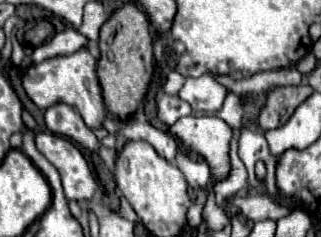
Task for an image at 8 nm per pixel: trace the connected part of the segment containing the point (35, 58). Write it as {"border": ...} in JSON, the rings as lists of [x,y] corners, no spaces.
{"border":[[[66,28],[62,32],[56,32],[52,40],[36,46],[32,52],[32,62],[44,62],[46,58],[74,54],[80,48],[88,48],[88,40],[84,40],[84,36],[80,36],[80,32],[76,32],[74,28]]]}

